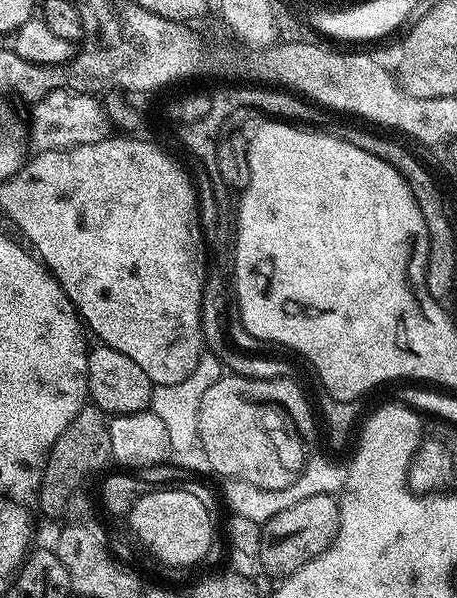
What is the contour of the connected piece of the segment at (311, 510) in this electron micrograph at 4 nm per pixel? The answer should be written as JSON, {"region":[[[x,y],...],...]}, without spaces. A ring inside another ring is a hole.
{"region":[[[333,495],[308,497],[292,505],[292,509],[284,509],[284,513],[269,519],[261,528],[257,562],[262,562],[263,569],[277,577],[288,576],[308,565],[308,561],[324,553],[324,549],[328,549],[330,542],[338,536],[338,504],[339,500]]]}

